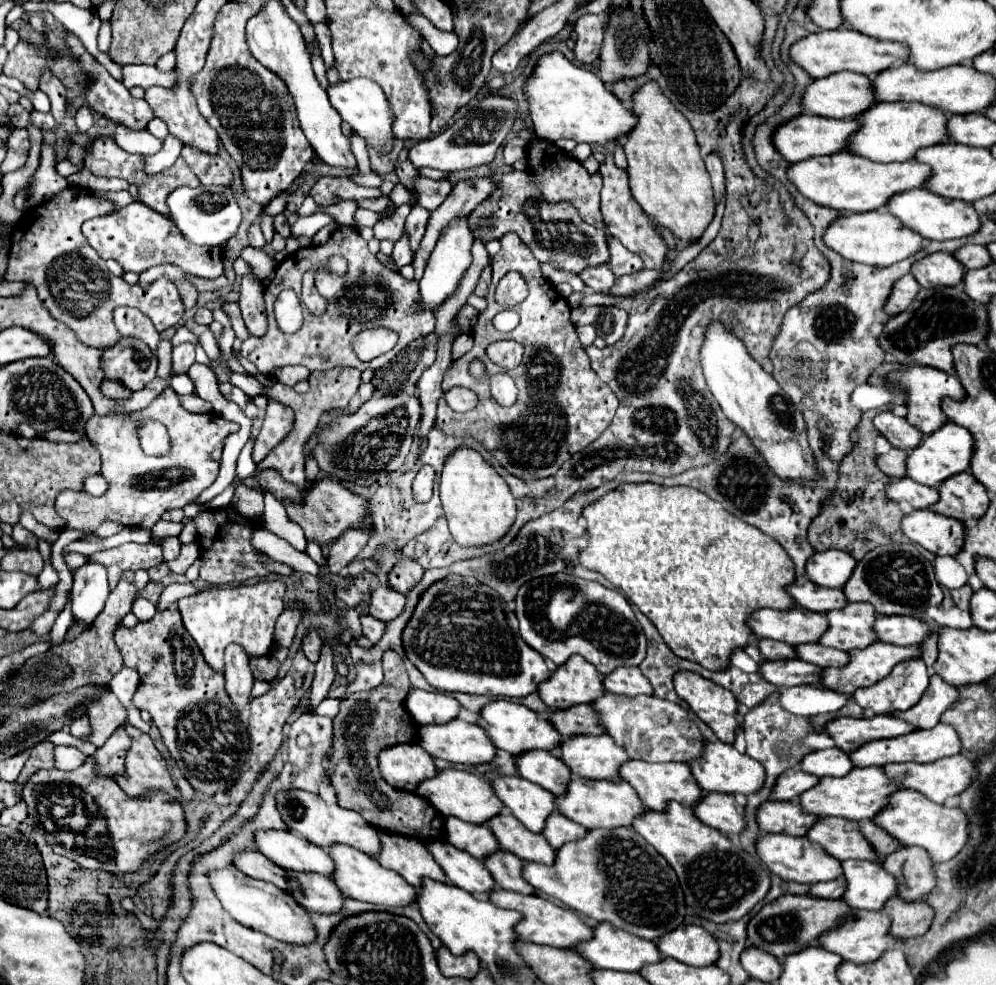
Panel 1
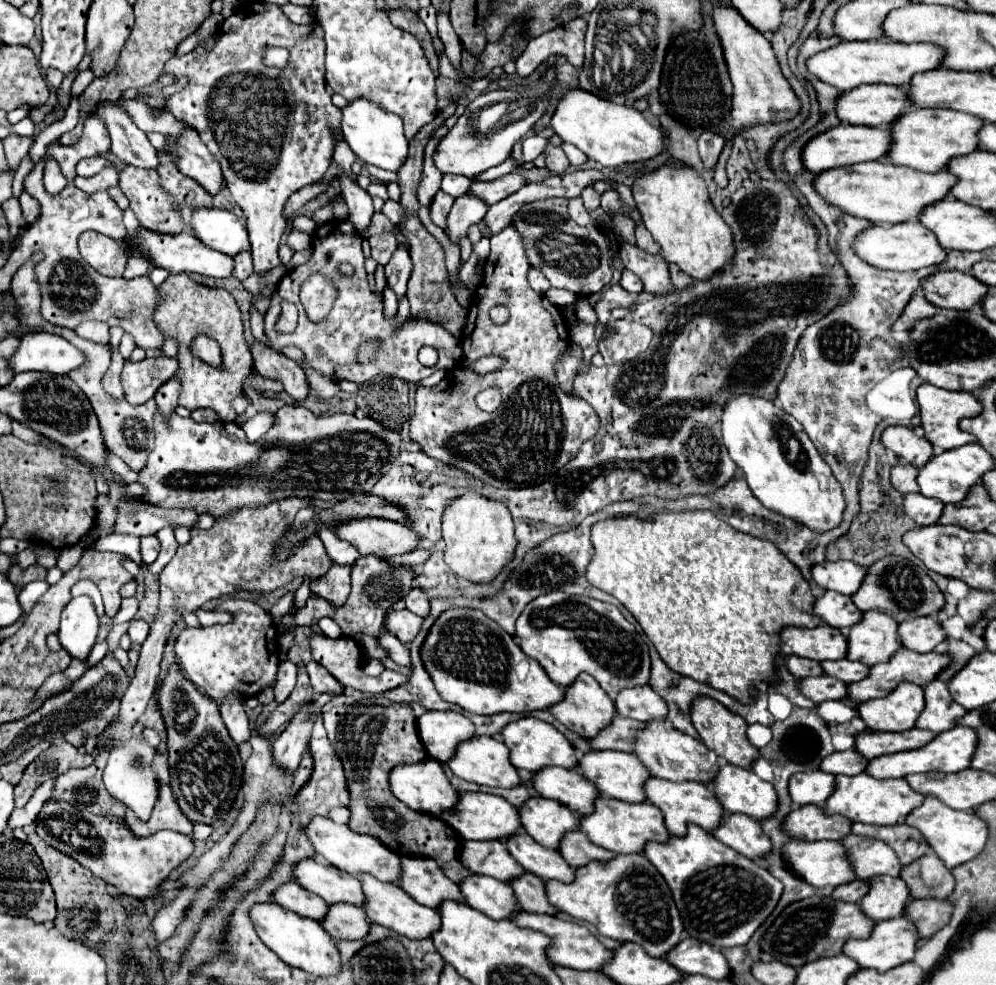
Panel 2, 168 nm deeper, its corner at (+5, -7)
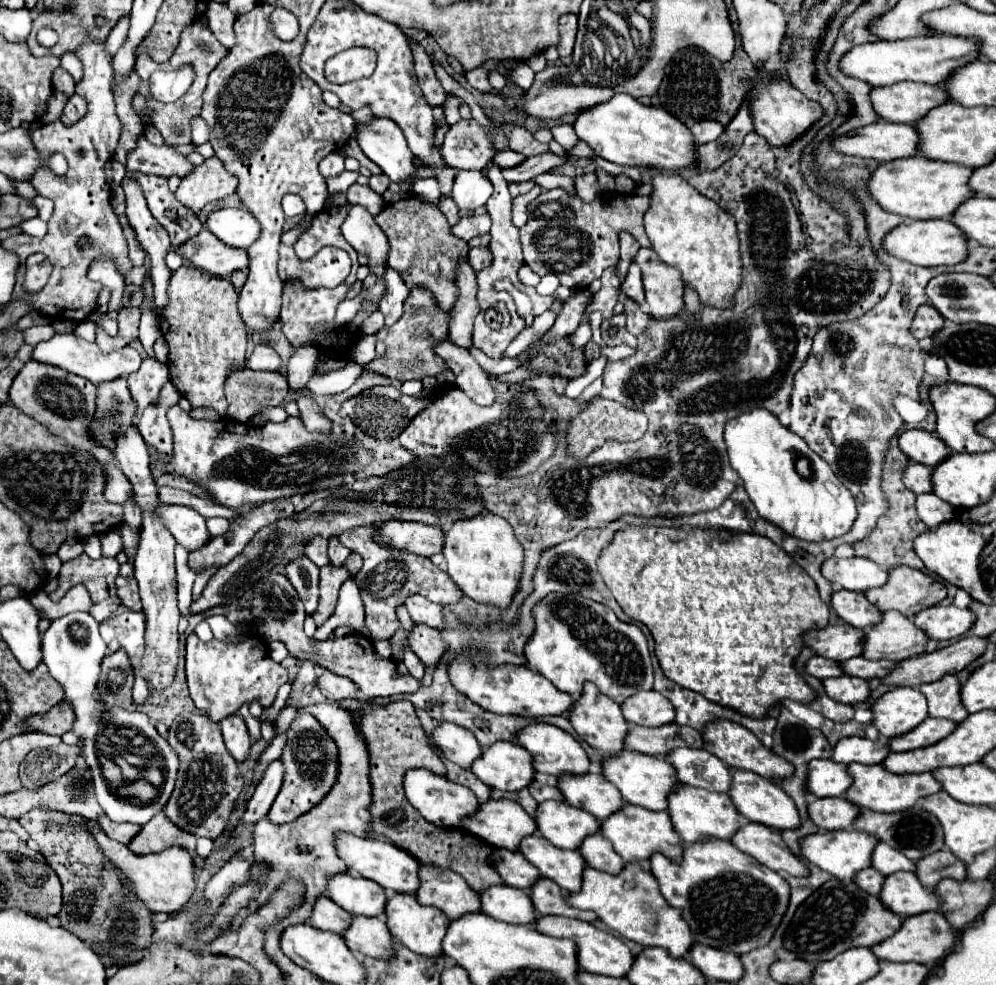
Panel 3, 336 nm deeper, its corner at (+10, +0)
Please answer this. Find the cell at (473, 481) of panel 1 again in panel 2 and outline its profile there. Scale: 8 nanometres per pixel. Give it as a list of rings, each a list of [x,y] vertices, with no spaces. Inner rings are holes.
[[[475,490],[451,498],[443,510],[443,540],[445,540],[445,562],[449,568],[473,582],[493,580],[501,568],[513,558],[515,536],[513,518],[509,508],[499,500],[489,500]]]

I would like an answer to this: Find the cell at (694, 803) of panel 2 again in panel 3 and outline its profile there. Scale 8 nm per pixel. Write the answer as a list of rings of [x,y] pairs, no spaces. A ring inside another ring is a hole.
[[[682,785],[670,795],[668,809],[670,809],[674,829],[678,831],[678,835],[682,837],[682,841],[686,845],[704,841],[706,837],[730,841],[732,835],[742,827],[742,815],[738,813],[738,809],[734,807],[734,803],[730,801],[730,797],[726,793],[714,793],[708,789]]]

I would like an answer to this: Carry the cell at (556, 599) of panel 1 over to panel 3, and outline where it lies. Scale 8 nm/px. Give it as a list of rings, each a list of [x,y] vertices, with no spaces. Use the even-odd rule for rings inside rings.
[[[552,593],[534,607],[534,617],[536,617],[536,633],[528,639],[524,649],[528,667],[540,673],[542,677],[546,677],[560,691],[570,693],[572,697],[580,697],[584,683],[590,681],[600,689],[600,693],[614,699],[616,703],[622,703],[626,701],[626,697],[632,697],[638,691],[652,689],[654,673],[652,673],[652,661],[650,661],[648,641],[644,633],[640,631],[638,625],[618,621],[614,611],[608,609],[606,605],[600,605],[580,595]]]

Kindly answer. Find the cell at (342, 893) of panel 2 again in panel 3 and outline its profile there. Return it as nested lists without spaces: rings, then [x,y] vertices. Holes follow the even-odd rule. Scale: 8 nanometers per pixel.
[[[342,873],[328,881],[328,893],[334,903],[346,909],[352,915],[364,917],[380,917],[386,909],[386,893],[384,889],[360,875]]]

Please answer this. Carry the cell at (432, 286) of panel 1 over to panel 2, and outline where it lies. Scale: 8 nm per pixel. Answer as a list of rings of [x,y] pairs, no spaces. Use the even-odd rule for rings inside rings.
[[[459,196],[447,216],[447,228],[445,228],[445,234],[449,238],[449,242],[457,244],[461,242],[461,238],[467,236],[467,230],[469,226],[473,224],[479,224],[483,220],[487,212],[487,204],[481,202],[479,198],[475,196]]]

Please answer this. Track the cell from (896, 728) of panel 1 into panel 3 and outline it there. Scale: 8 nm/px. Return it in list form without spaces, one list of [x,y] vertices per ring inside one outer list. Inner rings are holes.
[[[928,717],[924,723],[920,723],[910,733],[906,733],[902,737],[888,739],[888,745],[894,751],[914,751],[914,749],[920,749],[920,747],[928,747],[928,745],[942,741],[946,735],[950,735],[956,729],[956,725],[958,723],[954,723],[954,721]]]

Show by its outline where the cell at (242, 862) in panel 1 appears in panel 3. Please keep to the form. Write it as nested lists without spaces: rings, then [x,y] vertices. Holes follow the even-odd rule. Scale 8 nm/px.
[[[320,897],[314,905],[312,911],[312,919],[310,925],[322,931],[330,931],[330,933],[338,933],[342,937],[342,933],[346,933],[346,925],[350,925],[350,913],[346,913],[340,905],[336,905],[332,899],[328,897]]]

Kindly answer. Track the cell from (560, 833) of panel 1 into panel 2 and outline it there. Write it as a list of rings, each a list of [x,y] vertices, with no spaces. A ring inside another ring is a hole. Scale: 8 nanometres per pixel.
[[[579,830],[575,832],[567,832],[567,836],[563,836],[563,844],[559,844],[559,854],[567,860],[567,864],[571,864],[571,868],[579,868],[591,860],[609,860],[613,854],[599,848],[597,844],[593,844],[591,840],[587,840],[587,836]]]

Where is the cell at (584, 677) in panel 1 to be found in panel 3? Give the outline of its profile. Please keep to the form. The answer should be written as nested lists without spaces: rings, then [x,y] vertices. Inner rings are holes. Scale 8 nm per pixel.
[[[586,683],[584,687],[584,693],[578,697],[578,701],[574,703],[574,707],[570,709],[570,715],[568,715],[572,727],[576,729],[576,733],[594,749],[598,749],[604,757],[610,757],[610,755],[616,755],[616,753],[622,753],[626,747],[624,747],[624,739],[626,739],[626,733],[628,733],[628,721],[622,717],[622,711],[620,711],[620,705],[616,701],[612,701],[610,697],[604,697],[596,685],[592,683]]]

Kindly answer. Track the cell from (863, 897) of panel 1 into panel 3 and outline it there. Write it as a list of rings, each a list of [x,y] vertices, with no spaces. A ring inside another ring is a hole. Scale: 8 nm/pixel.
[[[914,873],[888,875],[880,899],[900,917],[912,917],[918,913],[942,909],[942,899],[936,895],[936,891],[922,887]]]

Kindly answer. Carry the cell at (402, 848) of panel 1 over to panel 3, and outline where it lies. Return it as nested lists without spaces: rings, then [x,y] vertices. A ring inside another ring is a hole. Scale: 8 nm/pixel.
[[[432,865],[420,867],[420,889],[416,891],[416,899],[422,905],[438,907],[446,913],[448,919],[464,917],[464,913],[480,913],[478,893],[466,885],[466,881],[450,871]]]

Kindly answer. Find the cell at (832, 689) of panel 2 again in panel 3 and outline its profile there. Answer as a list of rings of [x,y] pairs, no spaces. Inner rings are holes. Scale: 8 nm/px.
[[[842,675],[838,679],[824,679],[824,687],[832,699],[840,703],[848,703],[848,705],[868,701],[872,691],[872,685],[866,679],[848,677],[848,675]]]

